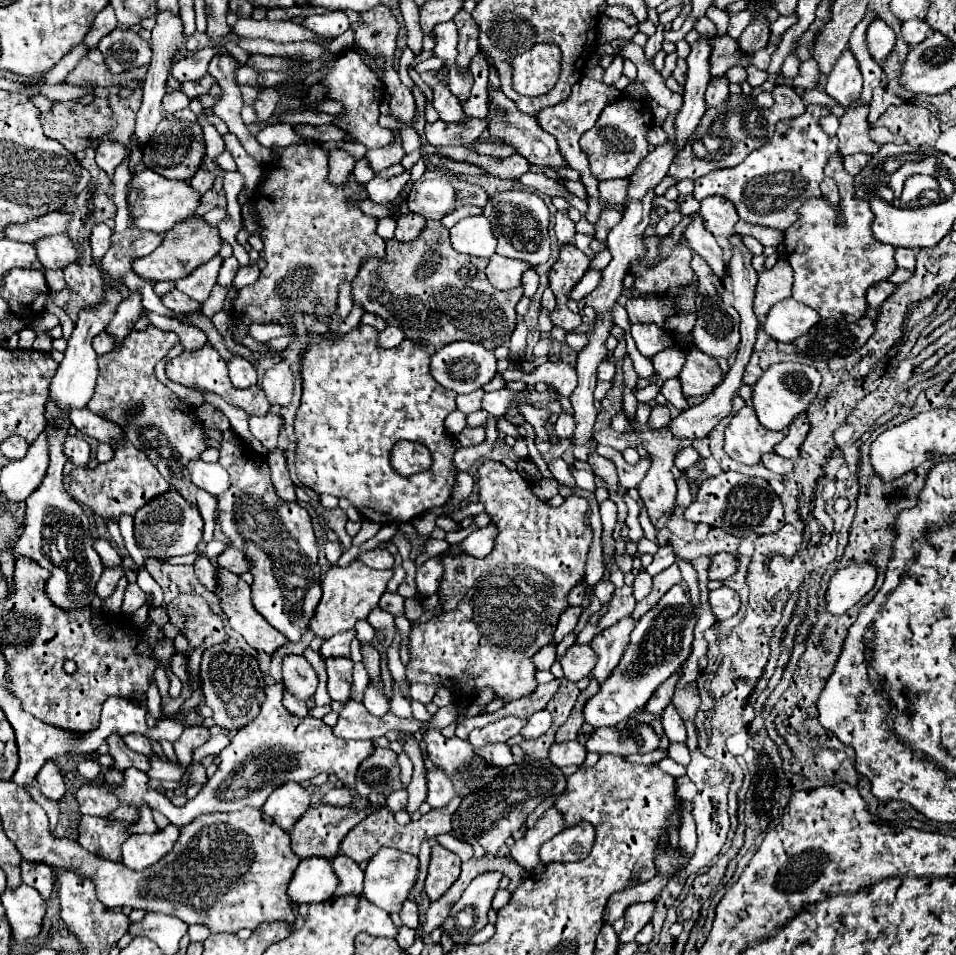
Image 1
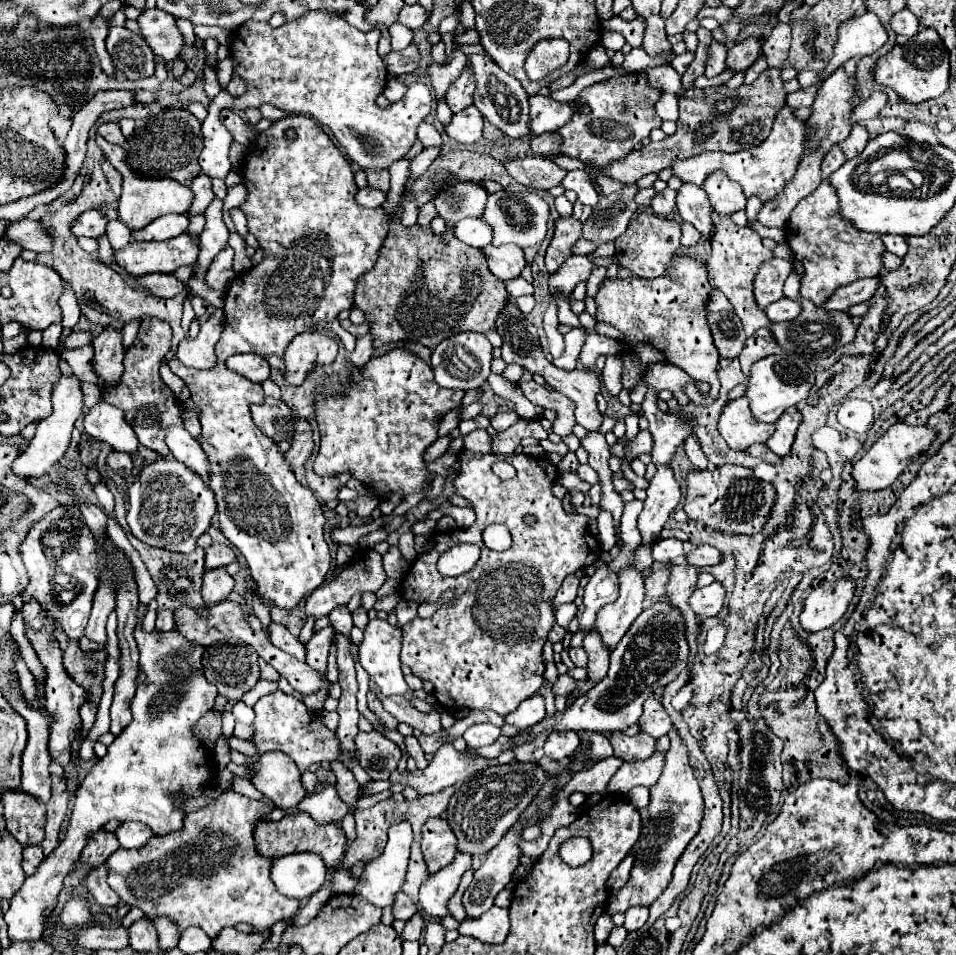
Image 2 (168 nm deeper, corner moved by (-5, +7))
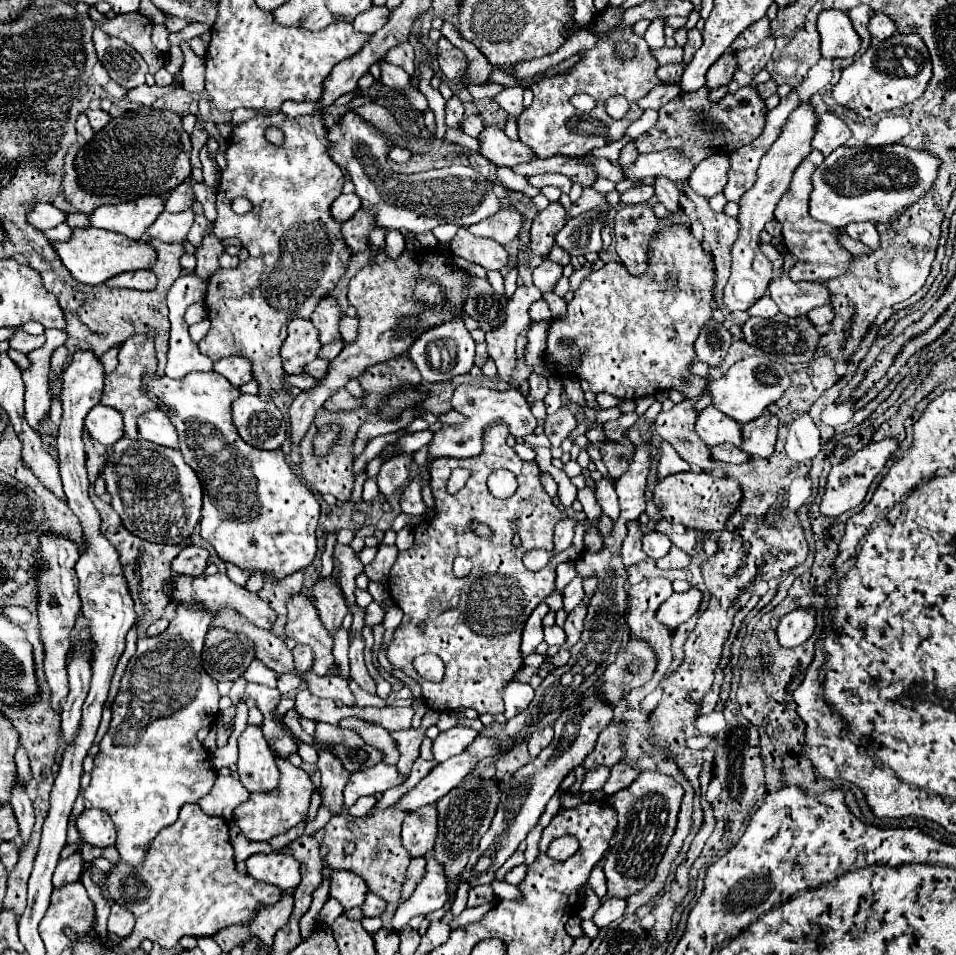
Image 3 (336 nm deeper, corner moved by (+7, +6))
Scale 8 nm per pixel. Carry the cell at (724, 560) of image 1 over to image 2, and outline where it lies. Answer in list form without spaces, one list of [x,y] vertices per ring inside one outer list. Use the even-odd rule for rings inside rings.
[[[701,545],[697,547],[689,557],[687,557],[695,567],[711,567],[711,565],[719,565],[721,563],[721,553],[711,547],[711,545]]]

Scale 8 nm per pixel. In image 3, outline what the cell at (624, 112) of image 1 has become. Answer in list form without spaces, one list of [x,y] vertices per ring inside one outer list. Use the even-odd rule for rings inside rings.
[[[607,6],[603,12],[595,14],[595,18],[587,24],[587,30],[597,34],[597,44],[591,50],[581,52],[581,60],[563,76],[553,76],[537,82],[533,92],[533,104],[523,112],[523,118],[519,118],[519,140],[529,146],[539,158],[549,158],[555,154],[565,156],[581,156],[589,154],[593,148],[601,148],[609,142],[615,142],[623,138],[629,124],[633,124],[637,118],[641,118],[643,110],[637,106],[637,102],[651,92],[659,84],[659,78],[655,74],[657,62],[651,54],[651,48],[647,46],[643,36],[637,36],[631,26],[617,28],[617,24],[623,18],[623,8]],[[627,40],[637,46],[637,54],[631,62],[619,62],[615,58],[615,42]],[[575,94],[587,94],[595,100],[595,108],[589,112],[579,112],[575,106],[571,106],[571,98]],[[611,96],[623,96],[629,102],[629,110],[621,120],[615,120],[607,114],[605,102]]]

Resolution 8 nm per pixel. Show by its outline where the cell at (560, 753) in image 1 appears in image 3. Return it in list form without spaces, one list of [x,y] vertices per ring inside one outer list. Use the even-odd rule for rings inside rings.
[[[551,726],[545,728],[545,730],[537,730],[537,732],[533,732],[533,734],[529,736],[529,740],[527,740],[531,758],[535,758],[535,756],[543,750],[543,746],[549,746],[551,740],[553,740],[553,728],[551,728]]]

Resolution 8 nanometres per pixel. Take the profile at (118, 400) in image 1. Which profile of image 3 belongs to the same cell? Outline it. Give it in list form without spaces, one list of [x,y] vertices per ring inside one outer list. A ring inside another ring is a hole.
[[[133,336],[127,342],[121,344],[121,348],[119,348],[119,364],[105,378],[101,404],[111,406],[117,412],[121,412],[121,416],[125,420],[125,434],[129,438],[139,436],[139,432],[137,432],[139,414],[143,414],[143,412],[147,412],[151,408],[157,408],[155,402],[147,396],[147,392],[143,388],[143,376],[147,372],[155,372],[155,370],[157,370],[157,358],[155,358],[155,348],[153,348],[153,338],[149,338],[149,336]]]

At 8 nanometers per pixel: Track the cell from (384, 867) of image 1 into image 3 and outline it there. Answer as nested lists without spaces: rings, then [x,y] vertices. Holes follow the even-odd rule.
[[[329,872],[329,896],[335,898],[343,908],[355,908],[363,904],[367,886],[363,878],[353,872]]]

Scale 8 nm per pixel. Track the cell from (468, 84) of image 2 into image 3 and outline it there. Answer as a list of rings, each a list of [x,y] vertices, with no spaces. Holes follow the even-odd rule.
[[[453,96],[453,98],[447,100],[447,126],[449,128],[459,128],[461,118],[463,118],[463,104],[457,96]]]

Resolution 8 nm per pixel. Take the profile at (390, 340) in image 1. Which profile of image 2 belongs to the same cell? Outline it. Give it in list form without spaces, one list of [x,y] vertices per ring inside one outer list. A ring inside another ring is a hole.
[[[369,333],[363,335],[361,339],[357,339],[355,351],[349,355],[349,361],[351,361],[355,367],[365,365],[365,363],[371,359],[371,355],[373,355],[373,339],[375,339],[375,337],[369,337]]]

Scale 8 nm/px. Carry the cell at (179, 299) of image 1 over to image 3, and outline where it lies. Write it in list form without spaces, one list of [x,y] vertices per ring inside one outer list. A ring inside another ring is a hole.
[[[135,270],[117,274],[105,282],[109,288],[135,288],[135,290],[155,290],[157,278],[151,270]]]

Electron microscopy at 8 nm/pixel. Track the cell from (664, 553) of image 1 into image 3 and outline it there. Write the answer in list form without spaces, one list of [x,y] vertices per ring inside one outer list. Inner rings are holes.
[[[647,532],[641,540],[643,540],[643,550],[651,560],[663,558],[671,548],[671,540],[661,532]]]

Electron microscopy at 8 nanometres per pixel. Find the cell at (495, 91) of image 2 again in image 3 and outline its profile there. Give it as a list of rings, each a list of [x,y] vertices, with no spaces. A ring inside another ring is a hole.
[[[445,36],[439,38],[439,54],[437,54],[437,60],[439,60],[439,66],[445,74],[445,78],[453,84],[459,84],[459,86],[467,86],[467,82],[463,82],[463,76],[465,76],[465,68],[467,68],[467,58],[465,54],[455,48]]]

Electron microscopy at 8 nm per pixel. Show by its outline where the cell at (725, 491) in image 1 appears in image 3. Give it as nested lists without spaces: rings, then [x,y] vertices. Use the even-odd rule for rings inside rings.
[[[679,472],[659,480],[653,488],[653,502],[671,524],[683,524],[695,530],[721,530],[741,500],[741,488],[733,478],[715,478],[707,472]]]

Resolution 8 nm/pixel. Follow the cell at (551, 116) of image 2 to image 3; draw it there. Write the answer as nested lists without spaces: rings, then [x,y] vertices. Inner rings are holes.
[[[519,86],[501,90],[493,100],[495,100],[507,114],[511,114],[511,116],[515,116],[515,118],[519,118],[521,112],[525,110],[525,108],[523,108],[523,88],[519,88]]]

